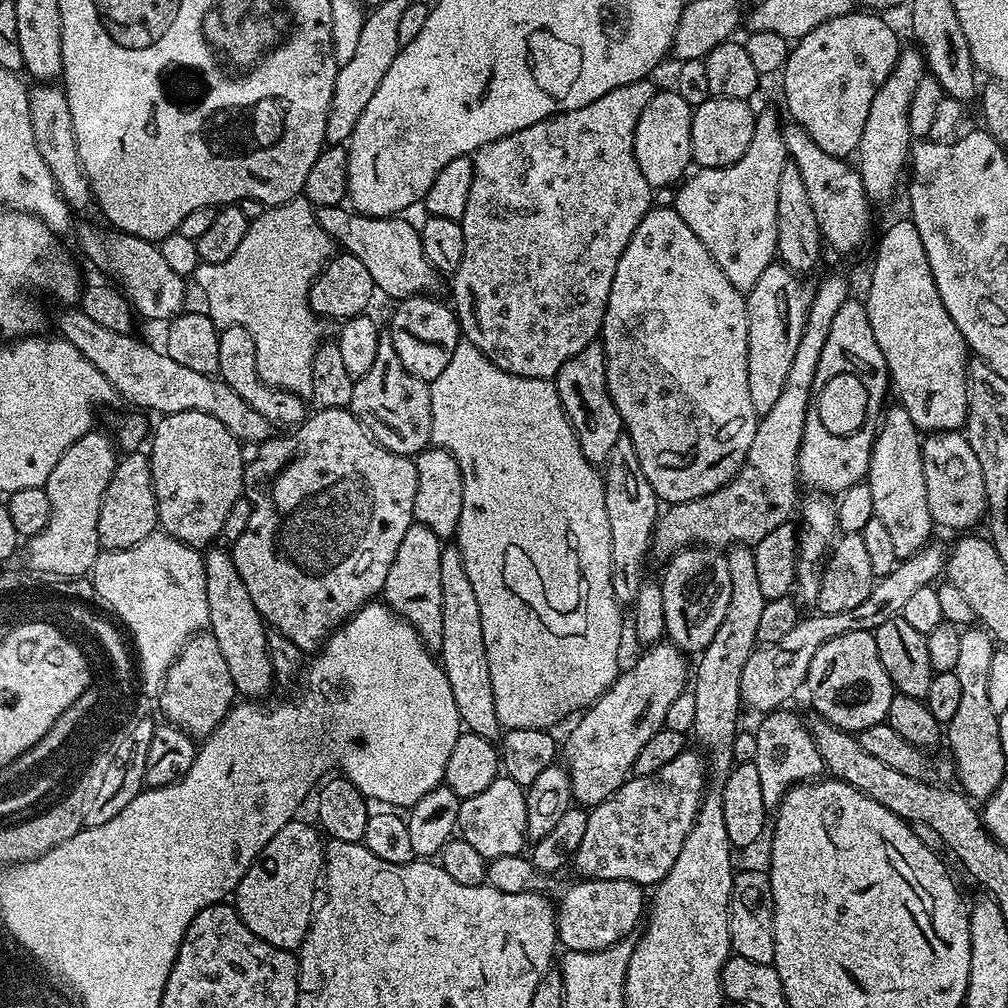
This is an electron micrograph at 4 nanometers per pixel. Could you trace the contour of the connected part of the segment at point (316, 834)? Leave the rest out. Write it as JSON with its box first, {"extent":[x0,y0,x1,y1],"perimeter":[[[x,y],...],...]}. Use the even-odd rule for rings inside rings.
{"extent":[236,818,326,949],"perimeter":[[[303,818],[286,822],[286,826],[282,826],[282,830],[278,830],[270,842],[266,842],[259,858],[252,863],[250,870],[246,870],[242,882],[238,882],[236,887],[236,912],[250,931],[258,938],[270,942],[270,946],[299,949],[300,943],[306,938],[308,927],[312,925],[318,885],[324,871],[326,847],[321,829],[315,823],[312,824],[307,824]]]}

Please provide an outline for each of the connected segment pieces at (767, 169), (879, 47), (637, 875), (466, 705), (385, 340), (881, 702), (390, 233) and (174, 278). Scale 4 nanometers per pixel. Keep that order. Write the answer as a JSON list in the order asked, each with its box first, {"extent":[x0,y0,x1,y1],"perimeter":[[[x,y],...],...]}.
[{"extent":[674,108,789,294],"perimeter":[[[768,108],[765,112],[762,112],[762,110],[756,112],[754,134],[750,138],[750,146],[746,146],[746,154],[742,154],[742,158],[738,158],[738,162],[734,162],[725,168],[700,168],[696,170],[696,173],[693,171],[691,175],[675,189],[677,192],[674,207],[682,218],[682,222],[686,222],[686,226],[690,226],[690,230],[694,230],[694,234],[698,234],[698,242],[702,242],[702,246],[706,246],[706,250],[710,250],[710,258],[714,258],[714,262],[718,262],[722,274],[726,274],[726,278],[730,278],[730,286],[734,286],[745,294],[752,289],[754,282],[758,282],[758,278],[762,278],[762,270],[769,268],[778,256],[776,250],[776,243],[778,242],[778,177],[782,174],[782,166],[786,163],[789,163],[789,158],[788,151],[784,145],[782,120],[776,117],[774,109]]]},{"extent":[782,10,902,158],"perimeter":[[[853,10],[822,22],[791,45],[782,69],[789,117],[831,156],[848,158],[859,149],[870,102],[900,57],[902,43],[880,16],[872,10]]]},{"extent":[574,750,706,886],"perimeter":[[[685,750],[682,754],[678,754],[678,758],[674,758],[674,762],[670,762],[667,766],[662,766],[662,770],[654,770],[654,774],[646,774],[645,776],[633,775],[631,778],[625,780],[624,785],[617,792],[610,794],[610,798],[606,798],[601,804],[595,805],[588,812],[586,835],[583,836],[582,842],[578,846],[574,857],[574,869],[576,868],[577,873],[575,875],[577,877],[585,880],[629,880],[641,886],[655,886],[660,883],[662,878],[666,878],[670,866],[674,866],[674,858],[678,858],[678,854],[682,850],[682,842],[686,842],[686,834],[690,834],[690,830],[694,826],[696,815],[700,809],[700,803],[704,797],[704,789],[706,787],[706,760],[699,751],[696,752]]]},{"extent":[438,547,502,742],"perimeter":[[[442,547],[440,561],[442,562],[442,646],[438,649],[438,659],[440,665],[444,667],[446,678],[450,678],[450,691],[454,693],[461,725],[469,732],[496,742],[501,739],[502,729],[498,722],[498,710],[494,706],[490,662],[486,658],[486,638],[482,638],[482,614],[478,611],[478,598],[474,595],[474,586],[470,586],[470,577],[466,575],[466,566],[462,562],[459,548]]]},{"extent":[348,335,432,457],"perimeter":[[[381,335],[378,358],[374,358],[374,363],[370,365],[370,370],[366,370],[366,374],[355,377],[354,398],[350,398],[348,408],[369,434],[394,454],[415,457],[416,453],[429,447],[432,439],[432,390],[429,381],[410,374],[410,370],[402,366],[402,358],[398,358],[398,350],[394,350],[391,335]]]},{"extent":[807,632,894,734],"perimeter":[[[851,632],[830,638],[830,642],[820,647],[810,662],[807,692],[812,699],[811,711],[843,732],[858,734],[866,730],[866,726],[885,723],[894,687],[879,658],[875,635],[871,632]]]},{"extent":[316,205,442,300],"perimeter":[[[343,205],[316,208],[316,221],[345,253],[358,258],[368,269],[380,294],[393,300],[407,296],[423,296],[435,293],[442,280],[441,273],[430,266],[426,254],[422,254],[420,229],[402,216],[373,217]]]},{"extent":[80,224,185,322],"perimeter":[[[88,224],[82,225],[80,248],[98,271],[105,272],[108,275],[105,277],[111,278],[117,285],[122,286],[133,309],[139,315],[141,312],[148,320],[161,320],[161,322],[167,322],[173,316],[178,316],[185,311],[185,277],[174,273],[173,268],[169,267],[169,263],[162,258],[159,243],[143,240],[119,230],[107,231],[91,228]]]}]

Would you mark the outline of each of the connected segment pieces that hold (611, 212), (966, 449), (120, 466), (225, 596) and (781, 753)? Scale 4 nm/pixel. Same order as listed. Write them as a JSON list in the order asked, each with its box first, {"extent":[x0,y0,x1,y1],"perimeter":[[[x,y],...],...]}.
[{"extent":[450,78,658,380],"perimeter":[[[645,78],[618,90],[610,90],[610,94],[590,102],[590,106],[582,106],[573,112],[549,116],[546,120],[534,122],[534,126],[526,126],[514,134],[482,146],[472,156],[474,182],[470,182],[466,214],[459,221],[462,234],[466,238],[466,250],[462,254],[462,266],[458,266],[458,270],[450,276],[453,300],[451,303],[454,305],[456,321],[460,323],[463,339],[478,346],[478,350],[482,350],[494,366],[510,374],[518,374],[522,378],[552,380],[558,374],[558,370],[562,370],[566,361],[574,358],[578,350],[593,343],[601,335],[610,298],[610,286],[614,282],[614,270],[618,270],[622,250],[626,250],[638,222],[642,222],[642,218],[654,204],[654,189],[648,185],[646,178],[642,178],[642,170],[638,170],[638,162],[632,149],[638,118],[646,102],[650,102],[650,98],[654,98],[658,91],[657,85],[652,85],[652,82],[651,79]]]},{"extent":[922,431,988,530],"perimeter":[[[961,431],[929,433],[922,441],[923,470],[926,479],[926,498],[933,523],[940,529],[960,530],[973,528],[987,515],[988,499],[982,477],[982,466],[975,457]]]},{"extent":[98,450,158,550],"perimeter":[[[137,450],[121,455],[116,461],[116,469],[106,486],[106,494],[102,494],[102,506],[98,510],[98,538],[101,549],[122,550],[142,542],[158,528],[158,506],[154,494],[154,482],[152,481],[152,461],[143,451]]]},{"extent":[203,547,274,698],"perimeter":[[[209,547],[203,553],[206,570],[207,627],[218,642],[218,650],[222,650],[222,658],[226,658],[226,666],[230,669],[230,678],[234,678],[237,693],[244,698],[264,698],[260,696],[266,695],[274,688],[270,654],[266,646],[266,625],[254,602],[250,602],[246,582],[242,582],[242,574],[238,574],[238,566],[234,566],[231,551],[224,549],[223,552],[216,547]]]},{"extent":[754,708,825,811],"perimeter":[[[790,708],[776,709],[765,713],[754,734],[757,743],[754,765],[761,780],[763,805],[775,811],[793,784],[810,782],[825,773],[824,759],[818,754],[817,744],[809,733],[805,721]]]}]

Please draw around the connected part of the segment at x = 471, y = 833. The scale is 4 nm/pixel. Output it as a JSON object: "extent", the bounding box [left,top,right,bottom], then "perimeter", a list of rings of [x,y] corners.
{"extent":[457,774,528,861],"perimeter":[[[501,774],[486,786],[486,790],[482,790],[482,794],[463,797],[457,820],[459,839],[470,842],[470,846],[474,846],[474,850],[478,850],[478,854],[487,861],[521,855],[528,840],[524,793],[521,784]]]}

